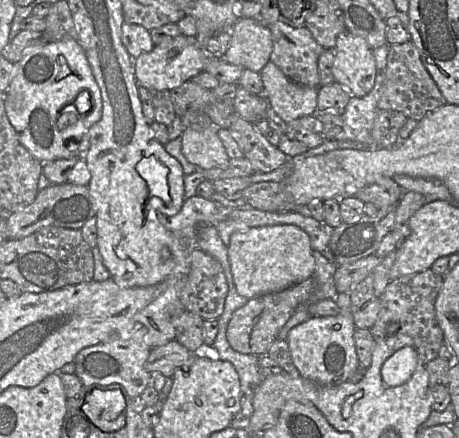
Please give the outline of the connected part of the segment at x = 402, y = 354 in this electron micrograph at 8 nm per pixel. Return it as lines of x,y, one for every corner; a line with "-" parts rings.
405,346
391,355
381,367
381,376
385,384
398,386
406,382
417,364
417,352
411,346

